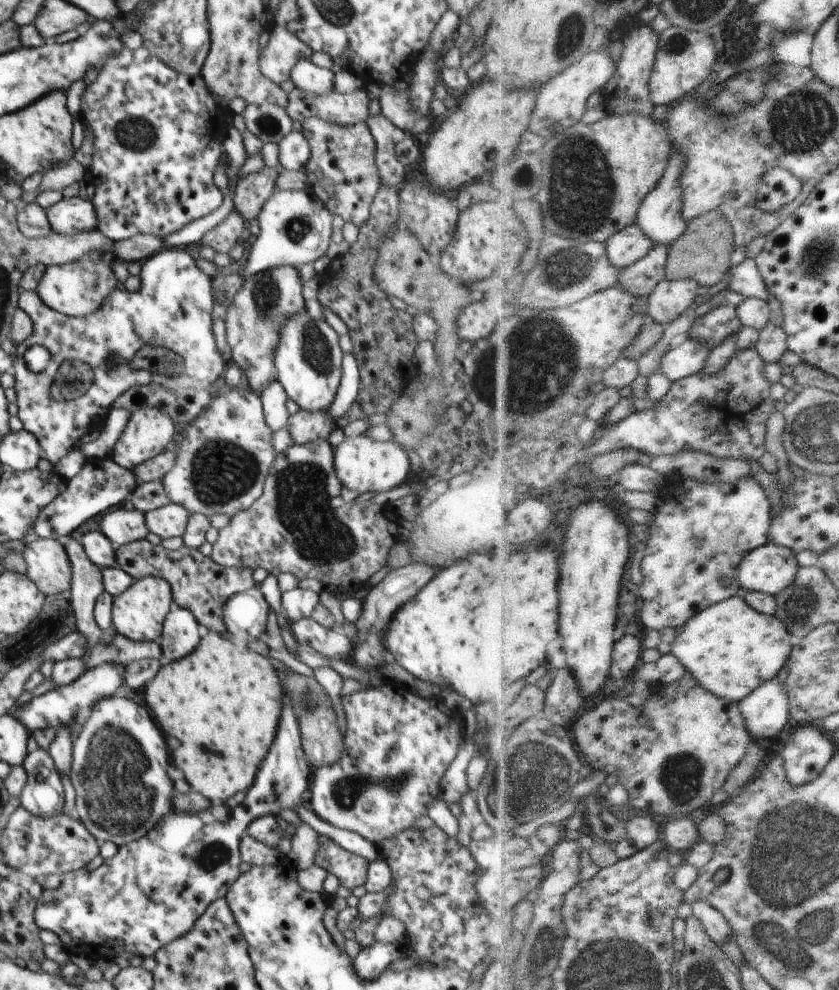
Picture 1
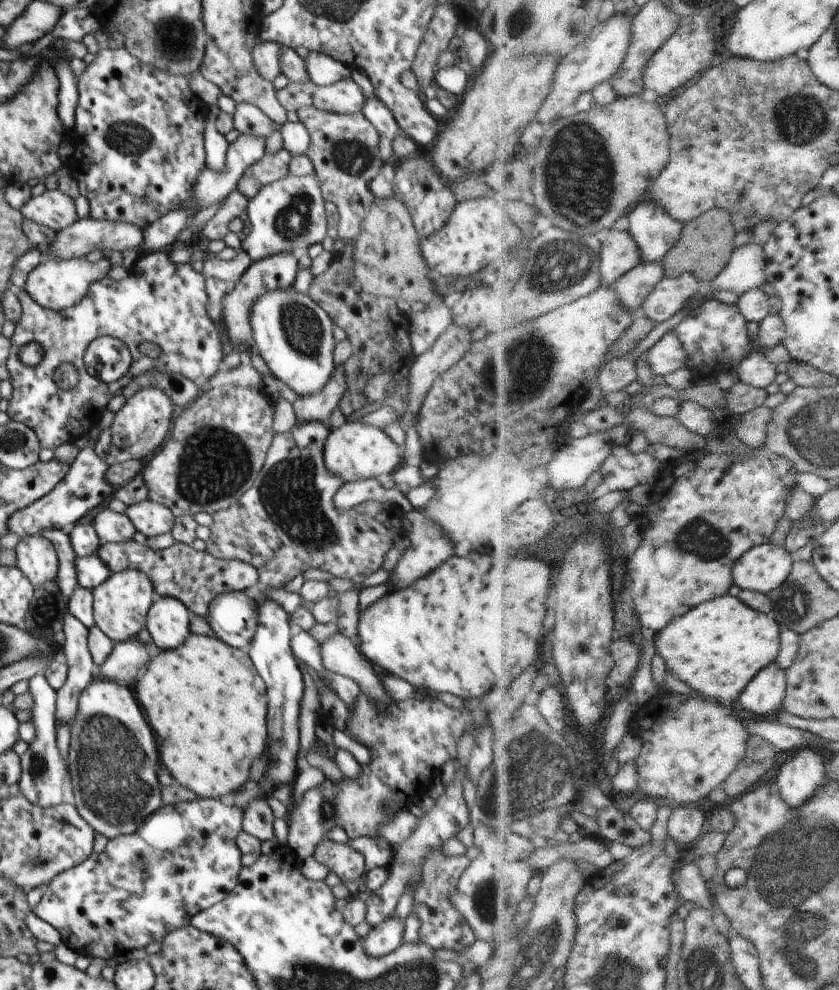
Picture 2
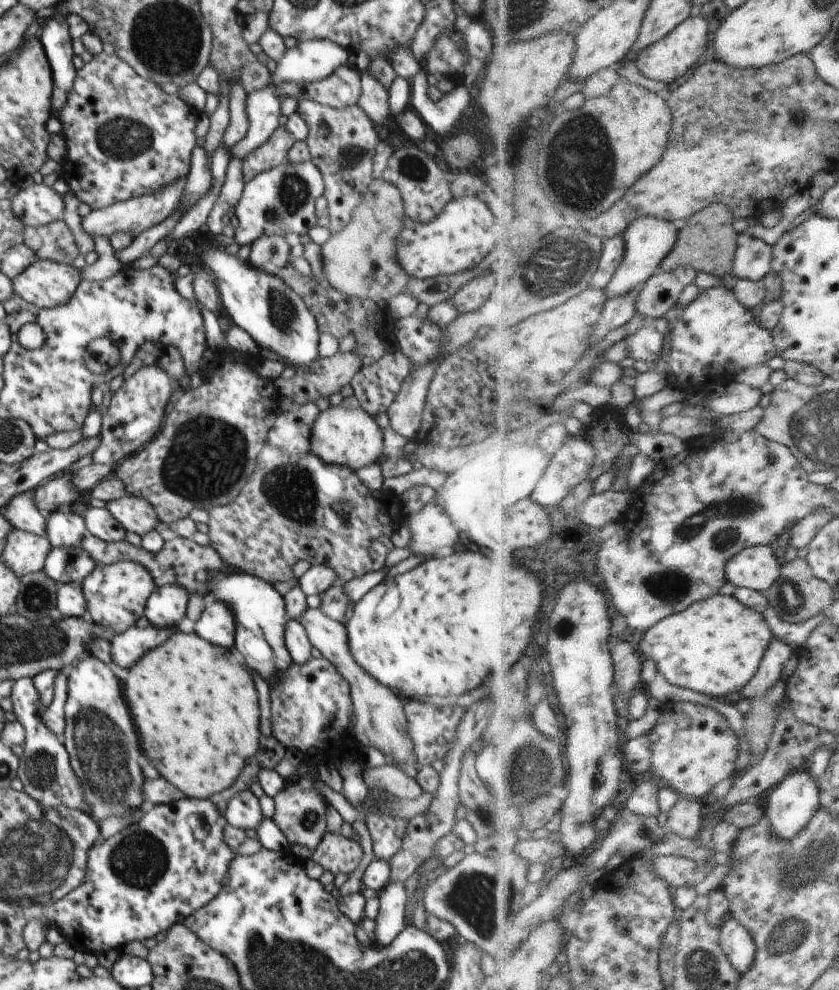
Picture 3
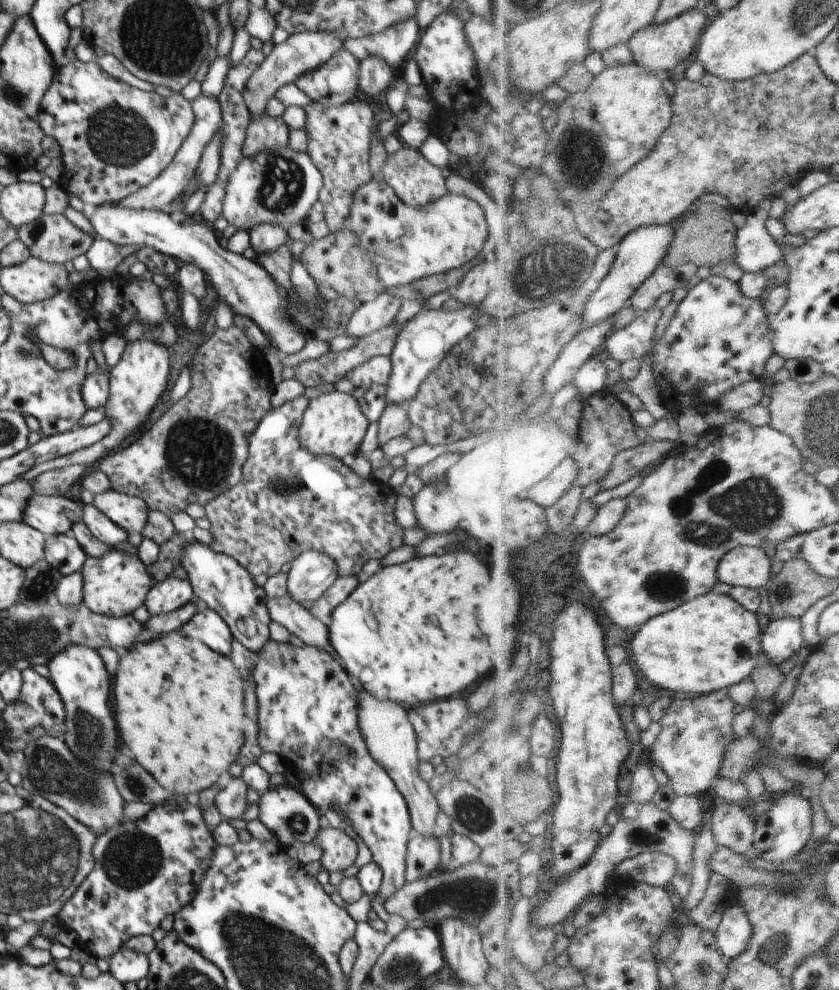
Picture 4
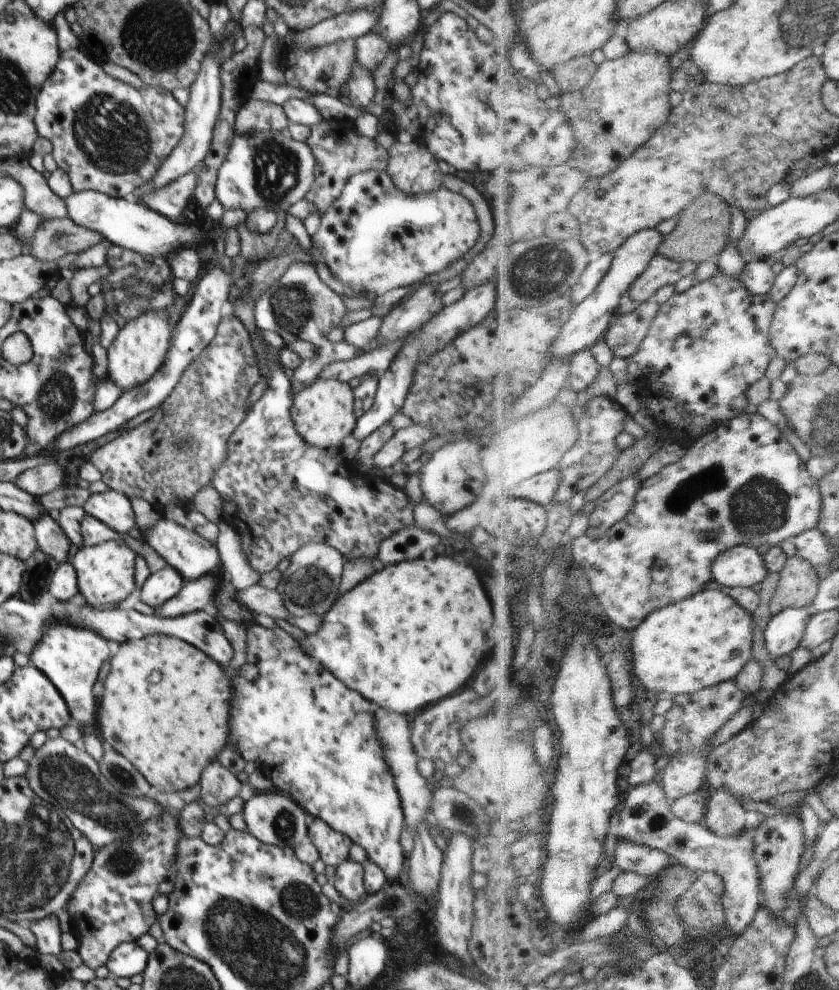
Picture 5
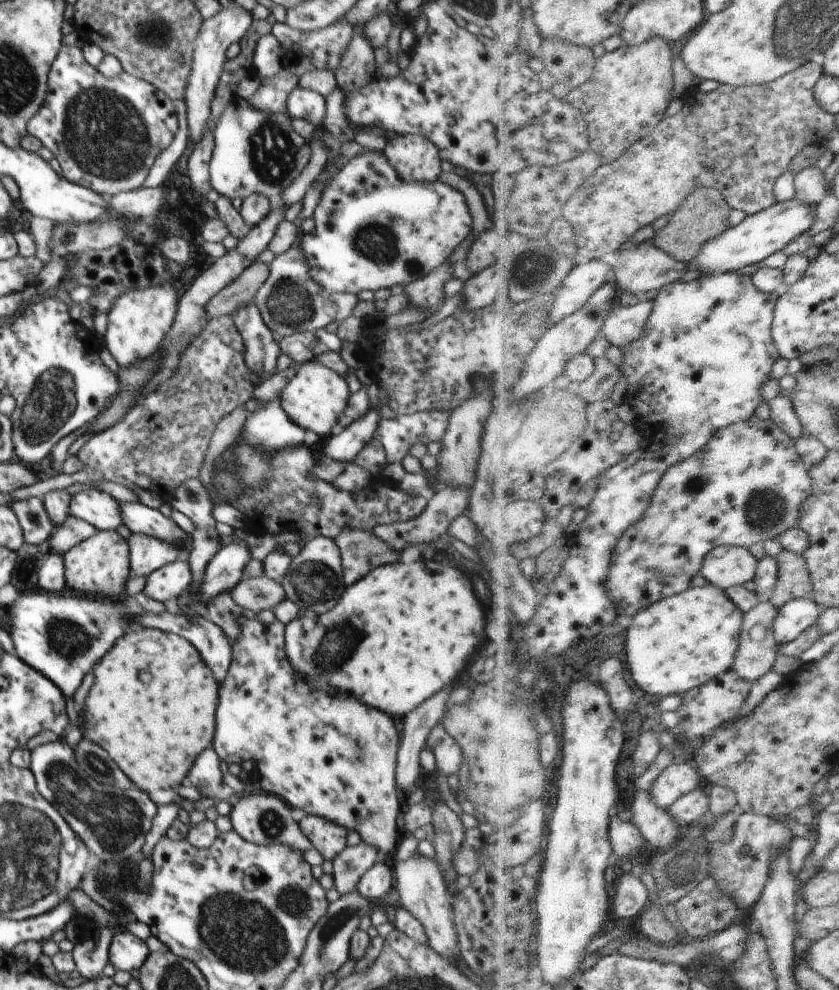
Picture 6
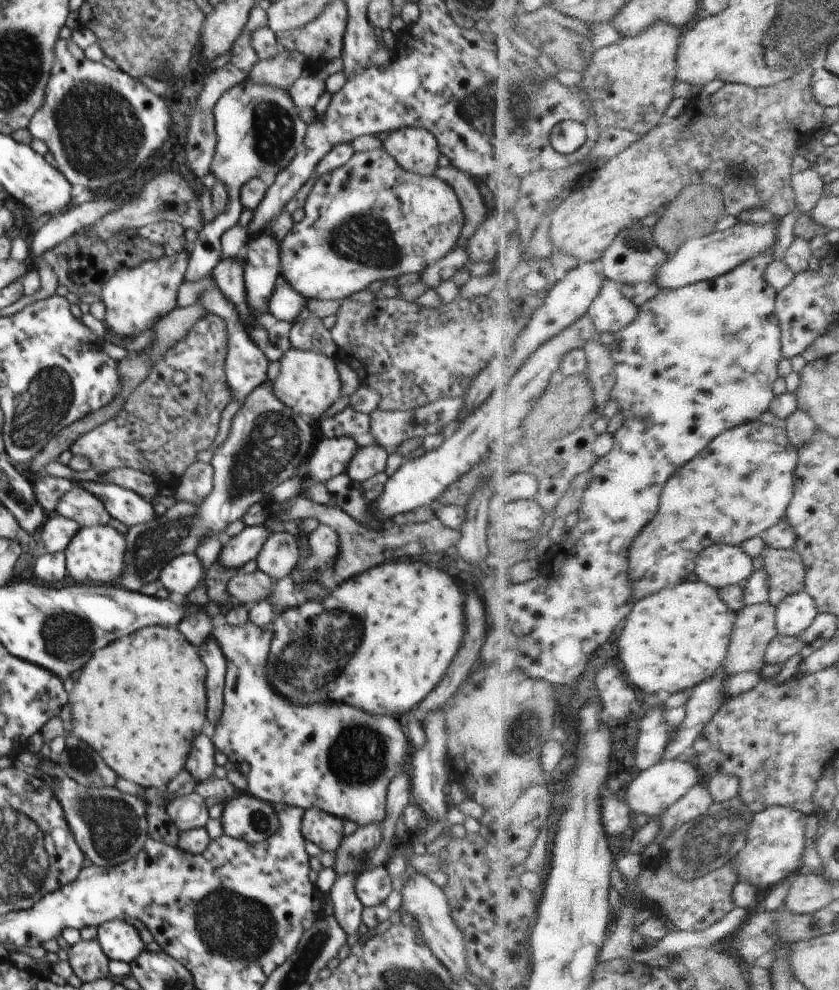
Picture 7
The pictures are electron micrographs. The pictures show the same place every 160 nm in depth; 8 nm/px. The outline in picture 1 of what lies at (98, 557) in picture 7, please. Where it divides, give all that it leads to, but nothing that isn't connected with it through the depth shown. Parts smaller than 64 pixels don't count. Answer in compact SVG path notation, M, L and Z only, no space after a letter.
M147 576L133 582L133 585L117 597L113 597L112 620L118 633L133 641L160 642L163 621L171 611L172 587L160 577Z

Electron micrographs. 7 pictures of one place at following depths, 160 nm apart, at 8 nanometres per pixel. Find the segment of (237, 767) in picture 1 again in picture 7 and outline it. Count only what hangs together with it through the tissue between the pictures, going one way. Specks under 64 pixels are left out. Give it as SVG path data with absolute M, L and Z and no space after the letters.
M154 625L96 651L81 671L69 693L78 722L70 724L67 720L67 729L99 752L120 778L166 793L170 780L184 770L193 742L207 719L207 672L198 648L186 640L178 626Z

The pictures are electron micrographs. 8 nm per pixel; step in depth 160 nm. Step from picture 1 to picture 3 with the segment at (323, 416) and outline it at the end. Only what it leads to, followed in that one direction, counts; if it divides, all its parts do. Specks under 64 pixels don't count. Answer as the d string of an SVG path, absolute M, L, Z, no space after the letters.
M355 351L334 354L332 357L319 357L310 366L294 366L294 376L280 382L280 393L286 395L294 405L316 402L321 396L332 396L349 387L354 374L361 368L360 356Z

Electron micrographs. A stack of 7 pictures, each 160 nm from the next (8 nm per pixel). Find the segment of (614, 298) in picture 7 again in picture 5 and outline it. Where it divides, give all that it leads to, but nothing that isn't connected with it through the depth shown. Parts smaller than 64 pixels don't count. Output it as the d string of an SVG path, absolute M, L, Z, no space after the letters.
M652 298L647 303L642 303L633 313L617 318L604 336L604 341L614 356L630 361L640 352L641 344L644 344L651 333L652 325L662 307L663 305Z

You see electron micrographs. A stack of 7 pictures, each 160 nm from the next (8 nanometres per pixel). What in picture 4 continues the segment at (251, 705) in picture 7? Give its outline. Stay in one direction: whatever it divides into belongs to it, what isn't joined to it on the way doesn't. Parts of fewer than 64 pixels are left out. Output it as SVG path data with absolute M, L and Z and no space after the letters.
M270 640L263 646L263 650L258 654L259 659L256 663L254 676L256 681L255 691L259 706L259 743L263 752L274 752L274 754L277 754L281 758L288 769L294 770L294 772L297 772L297 770L302 770L302 772L304 772L304 778L301 783L302 788L300 791L306 795L306 798L308 798L308 800L319 810L320 814L328 811L331 808L331 804L336 804L336 806L339 806L346 816L348 816L354 830L360 835L360 838L364 840L366 846L370 849L373 861L382 869L383 881L377 896L382 902L387 901L391 896L394 896L394 893L397 890L400 890L400 888L406 884L404 879L404 872L406 870L406 846L408 846L408 840L410 840L410 837L414 834L414 830L404 796L402 796L402 793L398 790L396 783L388 776L388 773L374 760L374 758L372 758L366 741L363 739L360 729L358 728L357 691L350 683L350 680L348 680L348 674L340 663L340 660L330 656L325 650L308 645L304 648L299 648L290 642L282 644Z

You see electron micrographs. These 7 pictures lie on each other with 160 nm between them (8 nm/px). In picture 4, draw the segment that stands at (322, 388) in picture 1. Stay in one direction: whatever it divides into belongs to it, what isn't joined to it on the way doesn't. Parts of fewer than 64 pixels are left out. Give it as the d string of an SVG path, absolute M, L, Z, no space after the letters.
M115 203L88 207L84 214L97 232L97 236L110 240L115 245L132 245L138 246L138 248L154 247L162 254L174 257L179 263L190 263L200 267L200 270L203 270L208 280L212 282L216 294L232 309L233 314L246 316L246 318L253 320L265 335L270 336L272 345L279 350L282 356L296 354L304 348L307 338L303 335L299 324L288 312L290 300L279 293L277 282L264 270L260 263L253 262L250 257L243 254L236 254L227 248L222 248L214 235L215 231L212 225L202 220L199 222L193 220L182 221L181 218L162 211L127 209Z

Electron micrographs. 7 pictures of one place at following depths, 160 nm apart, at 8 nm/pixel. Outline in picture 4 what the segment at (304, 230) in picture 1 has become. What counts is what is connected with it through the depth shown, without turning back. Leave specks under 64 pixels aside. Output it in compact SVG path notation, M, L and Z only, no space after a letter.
M289 146L262 151L255 157L244 157L236 170L230 173L221 217L226 218L232 226L236 226L238 231L250 232L252 227L262 223L280 225L288 230L294 223L306 223L305 219L312 205L319 200L319 190L322 187L322 173L307 152L296 152Z

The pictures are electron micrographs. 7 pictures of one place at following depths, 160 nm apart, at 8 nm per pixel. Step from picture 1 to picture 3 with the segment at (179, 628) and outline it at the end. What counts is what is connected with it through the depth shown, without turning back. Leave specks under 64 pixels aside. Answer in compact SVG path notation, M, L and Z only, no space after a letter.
M178 584L156 587L146 602L144 616L151 626L178 628L186 617L189 593Z

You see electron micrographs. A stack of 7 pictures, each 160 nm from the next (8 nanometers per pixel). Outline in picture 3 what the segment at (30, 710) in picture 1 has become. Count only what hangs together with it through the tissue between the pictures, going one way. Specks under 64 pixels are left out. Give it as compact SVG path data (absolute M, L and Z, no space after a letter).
M148 626L145 629L138 627L128 628L127 632L110 635L112 661L118 666L128 669L134 666L146 652L163 644L178 629Z

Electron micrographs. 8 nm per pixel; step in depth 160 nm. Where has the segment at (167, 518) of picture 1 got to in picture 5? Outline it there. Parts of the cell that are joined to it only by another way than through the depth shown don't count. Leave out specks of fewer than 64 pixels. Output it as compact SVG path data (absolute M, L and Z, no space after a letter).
M111 489L109 492L91 494L82 508L121 535L130 532L136 526L132 501L121 492Z

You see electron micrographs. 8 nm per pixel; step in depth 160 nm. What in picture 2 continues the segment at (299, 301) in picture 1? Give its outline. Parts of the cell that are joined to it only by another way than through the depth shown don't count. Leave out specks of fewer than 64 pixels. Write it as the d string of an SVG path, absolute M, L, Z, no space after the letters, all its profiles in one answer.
M290 253L272 255L250 265L250 268L238 280L236 286L232 287L231 291L222 299L223 320L221 331L227 348L234 348L239 353L251 349L256 352L251 327L251 308L261 296L264 296L265 292L292 287L298 271L298 261Z

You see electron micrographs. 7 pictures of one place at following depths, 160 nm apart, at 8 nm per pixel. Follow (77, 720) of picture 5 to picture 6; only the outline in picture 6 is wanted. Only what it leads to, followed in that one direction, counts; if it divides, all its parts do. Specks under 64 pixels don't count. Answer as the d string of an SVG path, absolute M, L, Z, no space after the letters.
M38 590L30 594L21 593L21 597L6 608L9 616L8 632L17 656L40 674L48 677L48 680L51 680L68 698L73 698L86 673L92 670L124 633L131 630L133 622L124 603L102 596L78 598L78 596L62 596L62 594Z

